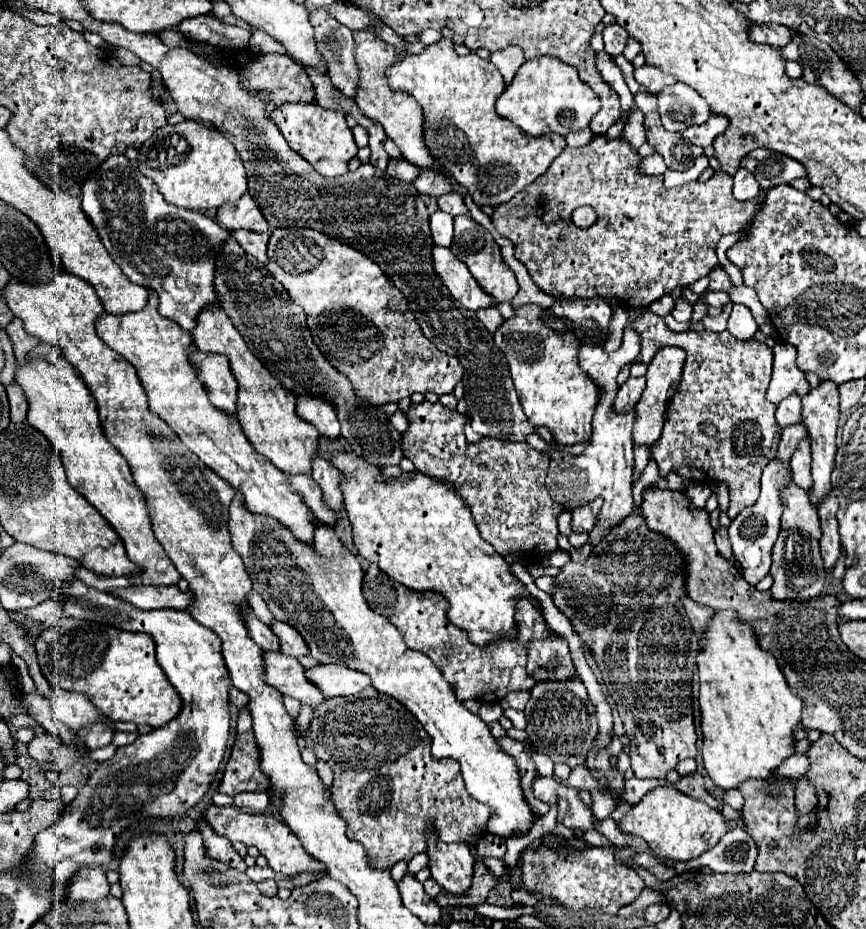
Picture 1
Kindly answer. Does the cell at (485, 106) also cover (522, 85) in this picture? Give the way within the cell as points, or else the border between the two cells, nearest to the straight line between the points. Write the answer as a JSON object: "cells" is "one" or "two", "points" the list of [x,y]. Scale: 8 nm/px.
{"cells":"two","points":[[506,84],[505,91],[495,102],[495,110],[499,116],[507,118],[507,120],[513,122],[515,126],[519,126],[523,131]]}

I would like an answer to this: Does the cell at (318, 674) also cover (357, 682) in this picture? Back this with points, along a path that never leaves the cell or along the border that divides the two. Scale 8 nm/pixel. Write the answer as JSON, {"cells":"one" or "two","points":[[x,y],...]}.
{"cells":"one","points":[[339,677]]}

